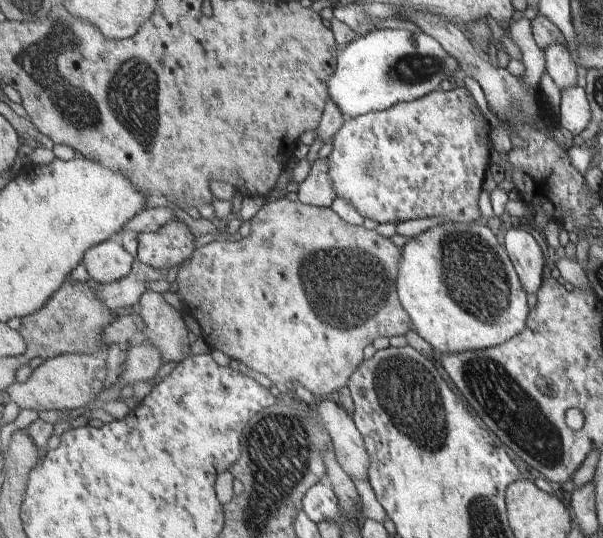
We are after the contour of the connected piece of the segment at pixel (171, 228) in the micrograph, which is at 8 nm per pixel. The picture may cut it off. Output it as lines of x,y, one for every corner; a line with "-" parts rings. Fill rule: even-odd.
171,220
157,232
140,234
138,259
158,269
170,269
193,256
198,248
196,236
183,222

